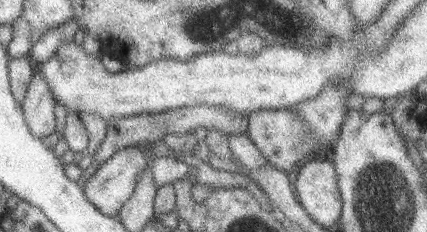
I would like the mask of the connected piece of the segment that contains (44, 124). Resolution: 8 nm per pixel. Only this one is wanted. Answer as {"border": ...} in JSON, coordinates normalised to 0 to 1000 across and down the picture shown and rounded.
{"border":[[[82,297],[47,444],[52,500],[77,591],[96,599],[126,569],[124,461],[129,444],[131,435],[117,414],[105,345]]]}

